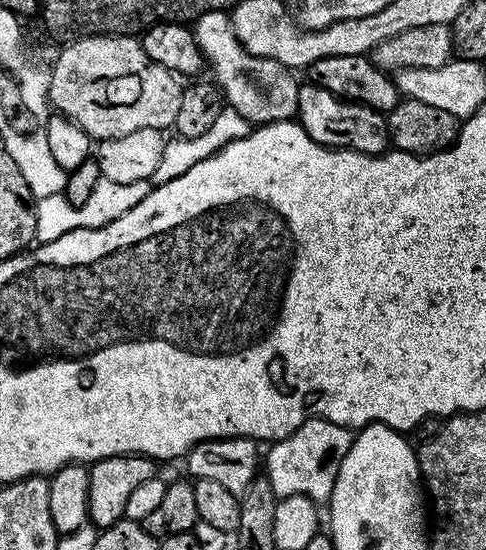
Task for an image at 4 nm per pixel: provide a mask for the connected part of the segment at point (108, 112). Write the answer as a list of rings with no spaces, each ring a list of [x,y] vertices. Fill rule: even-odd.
[[[99,34],[93,38],[78,38],[75,42],[67,43],[63,47],[64,50],[56,58],[56,63],[50,69],[50,77],[48,79],[48,101],[53,111],[59,112],[64,117],[70,119],[74,124],[88,133],[88,137],[93,140],[103,140],[113,138],[114,136],[127,136],[129,132],[138,132],[138,128],[154,128],[155,130],[167,131],[169,128],[175,127],[176,117],[180,111],[180,105],[186,100],[186,94],[180,91],[181,79],[177,77],[171,70],[163,67],[162,64],[155,63],[143,50],[141,39],[136,36],[105,36]]]

